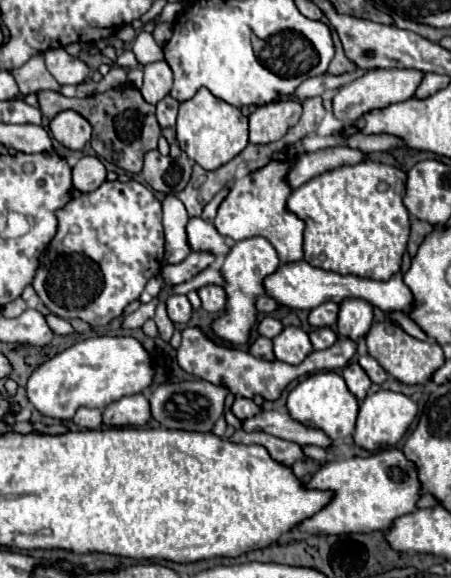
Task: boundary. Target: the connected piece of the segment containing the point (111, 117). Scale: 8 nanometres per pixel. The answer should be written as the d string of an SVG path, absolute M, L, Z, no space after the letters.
M122 85L92 97L76 99L76 97L64 97L56 91L38 91L38 105L46 119L54 119L62 111L76 111L80 113L90 125L92 125L92 147L98 153L98 157L106 159L108 163L128 171L128 173L140 173L144 155L150 149L156 149L158 137L160 137L160 125L154 115L154 105L146 103L138 89L132 85Z

